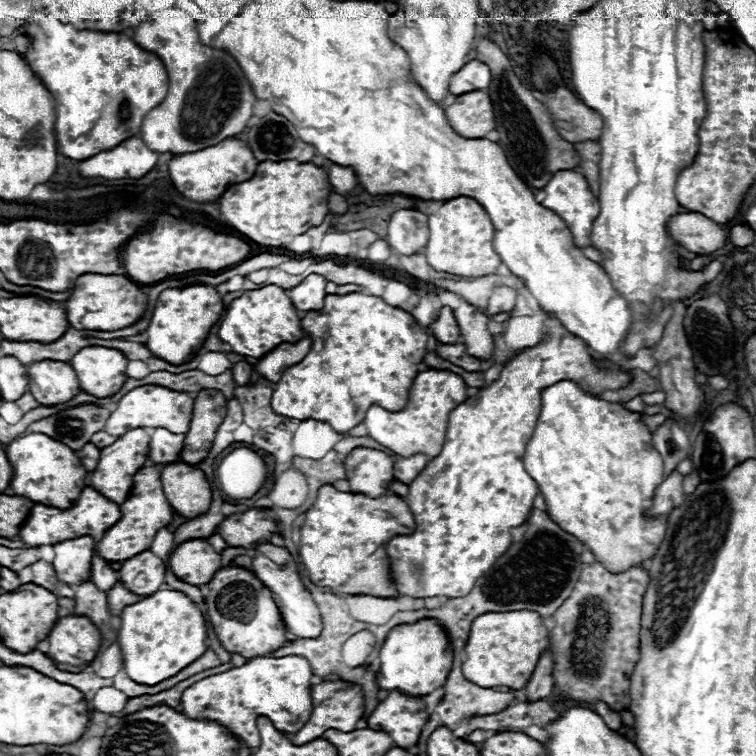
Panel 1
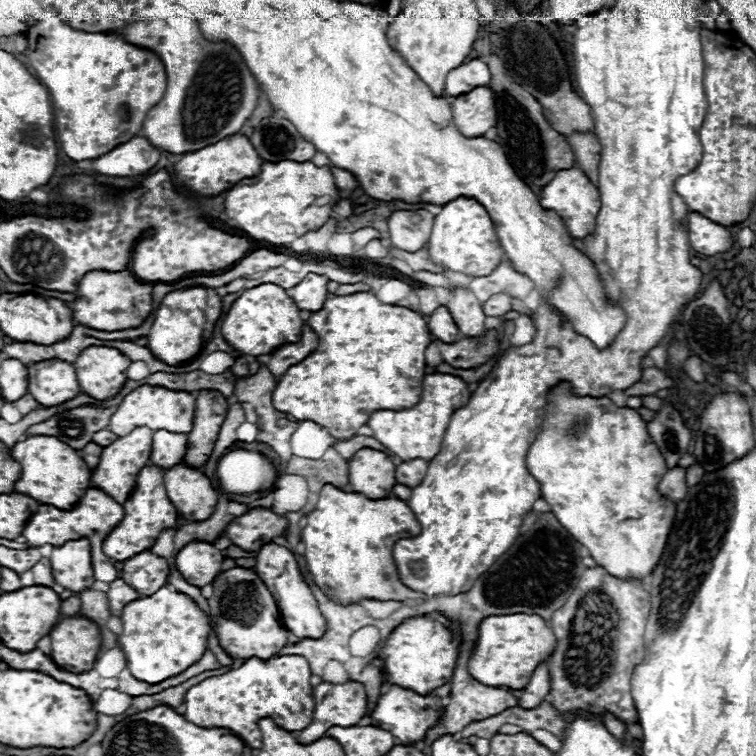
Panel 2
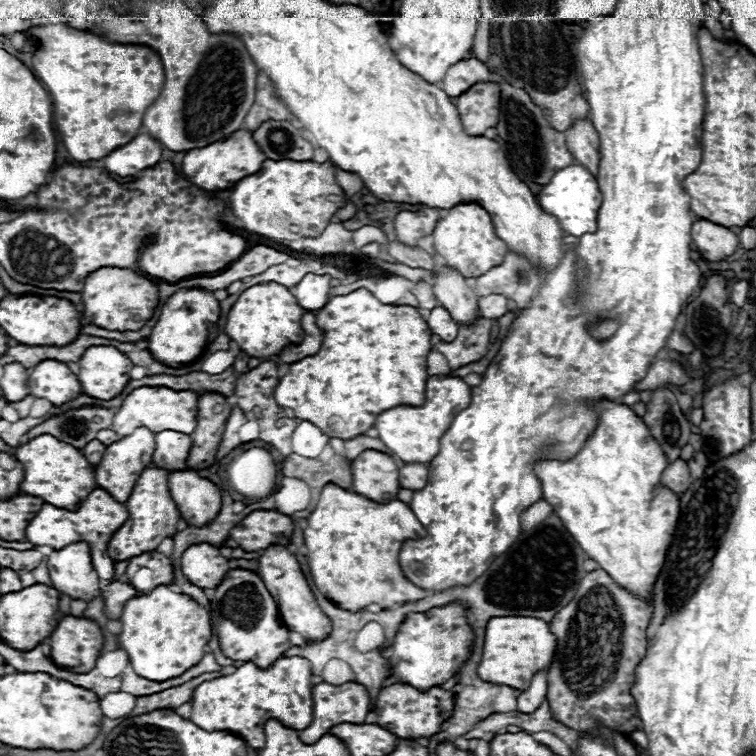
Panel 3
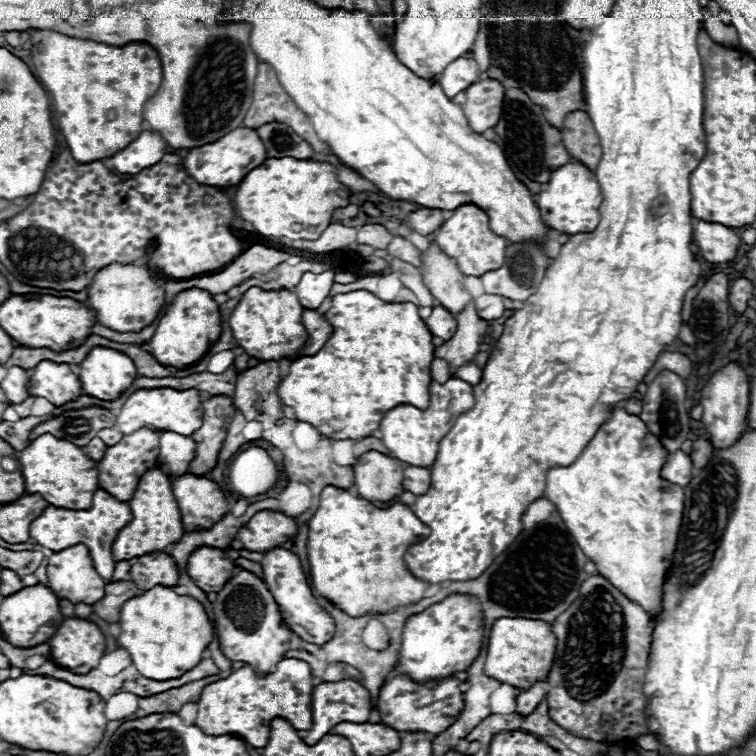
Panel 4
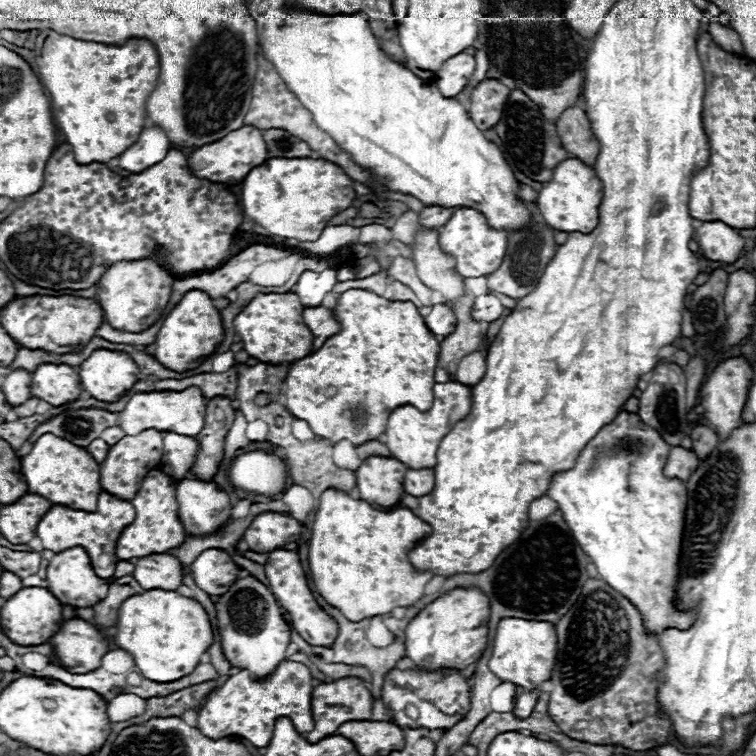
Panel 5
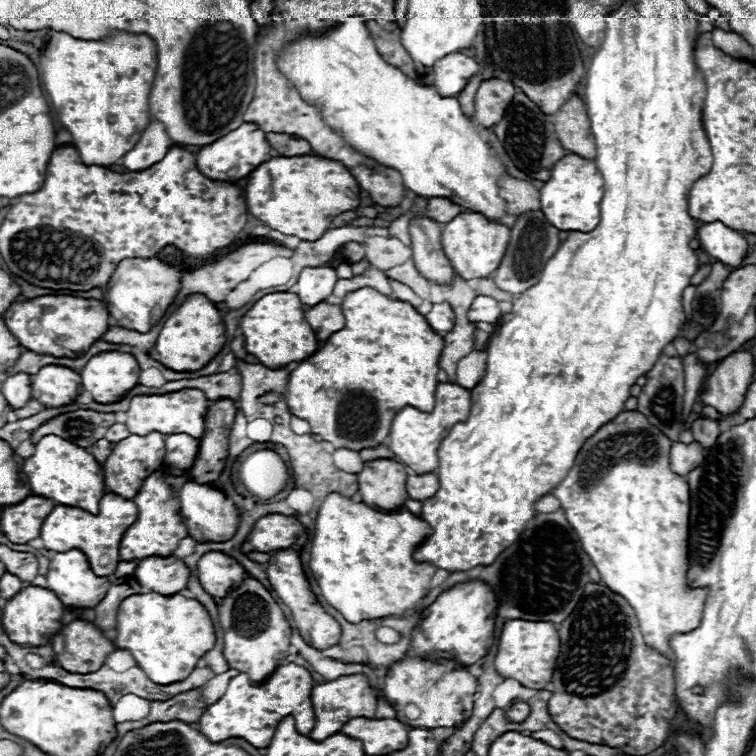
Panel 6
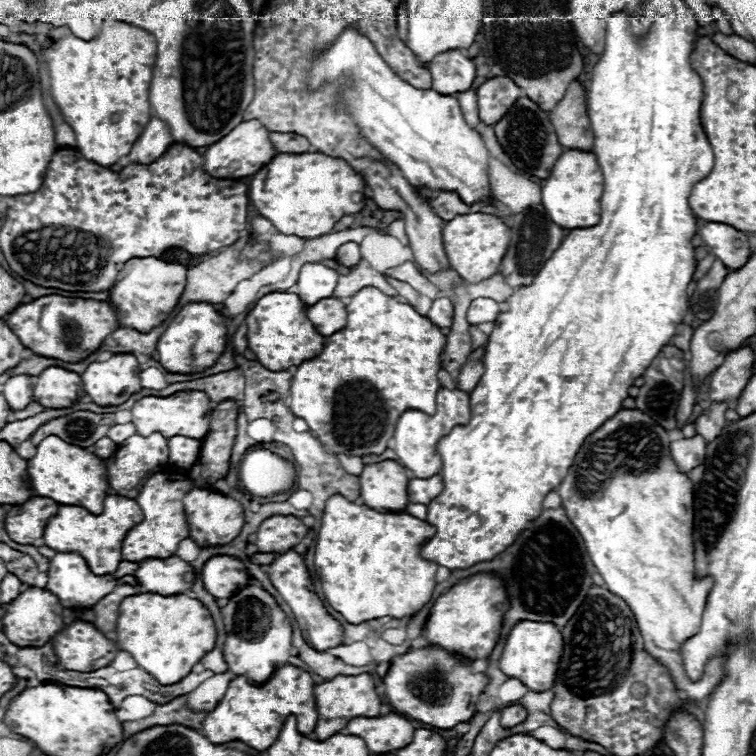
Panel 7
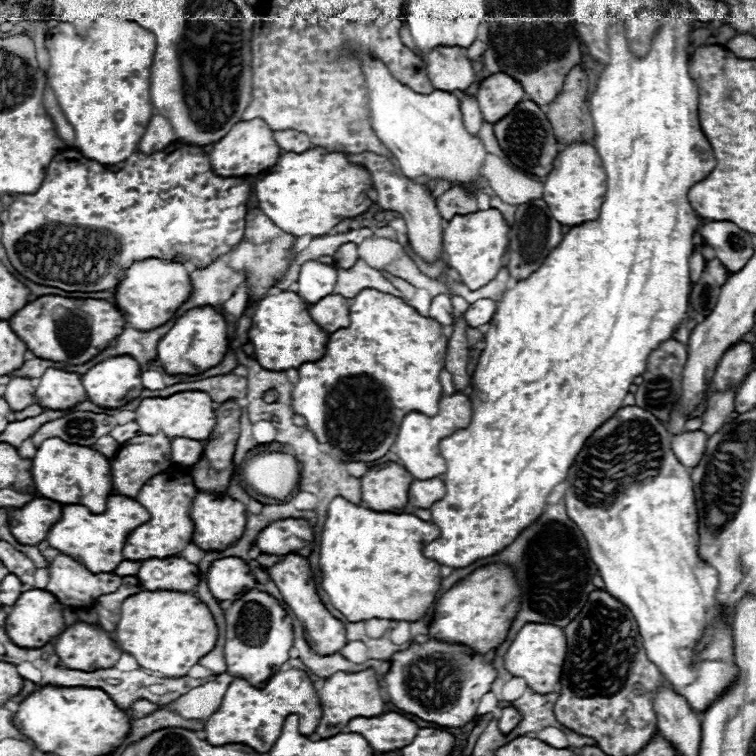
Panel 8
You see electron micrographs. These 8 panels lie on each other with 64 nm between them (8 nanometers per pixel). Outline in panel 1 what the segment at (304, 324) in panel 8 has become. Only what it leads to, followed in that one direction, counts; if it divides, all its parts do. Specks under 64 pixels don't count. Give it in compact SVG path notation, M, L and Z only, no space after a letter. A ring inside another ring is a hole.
M268 284L258 290L248 290L240 298L232 300L228 306L218 338L226 342L234 354L250 356L250 358L262 358L270 350L274 350L282 342L298 342L304 338L304 330L300 326L300 316L296 314L296 308L292 300L286 296L286 290Z

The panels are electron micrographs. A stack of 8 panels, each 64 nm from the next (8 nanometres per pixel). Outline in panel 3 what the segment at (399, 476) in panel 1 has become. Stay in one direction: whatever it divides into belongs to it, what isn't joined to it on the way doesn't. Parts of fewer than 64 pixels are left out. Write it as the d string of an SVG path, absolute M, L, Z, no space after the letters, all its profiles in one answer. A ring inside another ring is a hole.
M404 464L400 468L400 486L410 490L420 490L426 486L428 480L428 466L426 464Z

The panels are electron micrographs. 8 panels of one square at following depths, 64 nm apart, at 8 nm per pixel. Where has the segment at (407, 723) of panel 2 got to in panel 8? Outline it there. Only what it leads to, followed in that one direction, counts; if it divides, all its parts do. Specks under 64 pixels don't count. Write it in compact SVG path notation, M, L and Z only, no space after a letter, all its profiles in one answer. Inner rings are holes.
M430 638L424 644L410 644L408 650L390 658L390 670L384 676L390 702L406 714L442 728L464 726L474 720L480 698L490 692L496 678L492 664L484 664L480 654L466 654L466 646L444 644Z

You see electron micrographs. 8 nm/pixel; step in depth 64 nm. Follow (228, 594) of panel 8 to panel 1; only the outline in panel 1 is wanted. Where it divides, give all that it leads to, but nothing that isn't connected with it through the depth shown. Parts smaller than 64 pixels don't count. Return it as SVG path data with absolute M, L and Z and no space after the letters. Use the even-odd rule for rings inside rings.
M206 540L182 542L168 558L168 566L176 578L192 586L200 586L212 580L212 576L222 568L220 554Z

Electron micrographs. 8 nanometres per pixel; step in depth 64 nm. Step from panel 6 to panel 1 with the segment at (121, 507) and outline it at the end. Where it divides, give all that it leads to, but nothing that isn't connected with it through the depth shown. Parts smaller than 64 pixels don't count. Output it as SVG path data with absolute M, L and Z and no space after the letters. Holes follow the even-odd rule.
M86 486L82 492L80 492L80 498L66 510L60 510L60 508L52 508L52 506L42 506L42 504L36 504L28 518L24 520L20 532L18 532L18 538L28 546L46 546L46 544L58 544L62 540L70 540L70 538L78 538L78 536L92 536L96 542L104 536L102 530L108 530L110 526L114 526L116 522L120 520L120 506L114 504L112 500L104 498L100 492L96 492L94 488ZM92 558L92 578L90 580L100 592L108 592L118 582L118 574L116 574L116 570L110 568L110 564L106 560Z

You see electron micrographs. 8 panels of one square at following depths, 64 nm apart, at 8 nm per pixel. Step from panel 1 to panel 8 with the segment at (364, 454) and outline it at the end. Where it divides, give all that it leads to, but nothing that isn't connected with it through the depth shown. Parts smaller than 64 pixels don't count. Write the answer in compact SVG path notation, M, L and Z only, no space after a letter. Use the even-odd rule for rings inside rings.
M384 462L368 468L360 478L362 502L376 512L398 512L408 504L412 474L396 462Z

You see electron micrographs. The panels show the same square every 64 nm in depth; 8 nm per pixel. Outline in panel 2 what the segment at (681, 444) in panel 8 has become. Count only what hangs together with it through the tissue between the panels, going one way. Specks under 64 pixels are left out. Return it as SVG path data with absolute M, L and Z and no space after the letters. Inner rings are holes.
M680 466L670 468L664 474L662 482L658 484L658 492L664 498L672 500L672 502L680 502L680 498L684 498L684 494L688 492L688 488L686 488L686 470L680 468Z

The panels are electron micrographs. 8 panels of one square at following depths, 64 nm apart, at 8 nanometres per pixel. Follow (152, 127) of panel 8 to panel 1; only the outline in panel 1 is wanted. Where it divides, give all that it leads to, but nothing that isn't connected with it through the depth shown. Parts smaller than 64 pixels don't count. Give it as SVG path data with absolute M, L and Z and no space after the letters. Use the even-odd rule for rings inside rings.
M128 138L120 146L80 162L78 172L84 178L142 178L156 166L156 160L158 154L150 152L140 138Z

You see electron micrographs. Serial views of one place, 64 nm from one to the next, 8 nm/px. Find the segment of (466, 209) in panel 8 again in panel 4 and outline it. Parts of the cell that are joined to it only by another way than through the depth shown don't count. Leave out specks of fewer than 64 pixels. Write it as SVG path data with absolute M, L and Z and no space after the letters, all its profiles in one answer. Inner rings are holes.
M422 208L418 212L410 212L406 216L406 222L412 228L412 232L426 236L426 234L432 234L434 230L438 230L442 226L444 212L438 208Z

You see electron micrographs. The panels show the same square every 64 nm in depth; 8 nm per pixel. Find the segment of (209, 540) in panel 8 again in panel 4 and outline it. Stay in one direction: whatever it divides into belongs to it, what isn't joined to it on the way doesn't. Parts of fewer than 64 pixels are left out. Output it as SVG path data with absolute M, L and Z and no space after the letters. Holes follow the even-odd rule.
M190 472L172 476L170 482L184 530L206 530L228 512L226 496L216 482Z

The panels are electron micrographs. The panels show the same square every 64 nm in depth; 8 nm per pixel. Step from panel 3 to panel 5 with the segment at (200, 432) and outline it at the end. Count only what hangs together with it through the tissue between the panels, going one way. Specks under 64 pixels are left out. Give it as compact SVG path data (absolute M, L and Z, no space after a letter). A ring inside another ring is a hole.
M224 396L210 398L206 404L206 418L204 428L196 436L198 440L198 456L194 460L194 466L190 472L200 480L212 480L212 476L218 470L218 464L224 456L224 438L234 422L232 400Z

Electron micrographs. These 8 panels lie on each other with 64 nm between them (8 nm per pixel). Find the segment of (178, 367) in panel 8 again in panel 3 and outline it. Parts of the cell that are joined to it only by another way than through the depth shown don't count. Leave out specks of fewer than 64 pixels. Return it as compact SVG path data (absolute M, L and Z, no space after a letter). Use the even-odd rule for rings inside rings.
M192 288L192 290L178 290L174 292L160 308L160 316L156 326L152 328L152 334L148 336L148 350L150 354L166 364L174 366L176 364L186 364L196 360L206 344L218 336L218 318L220 318L220 302L214 298L214 292L202 290L202 288Z

